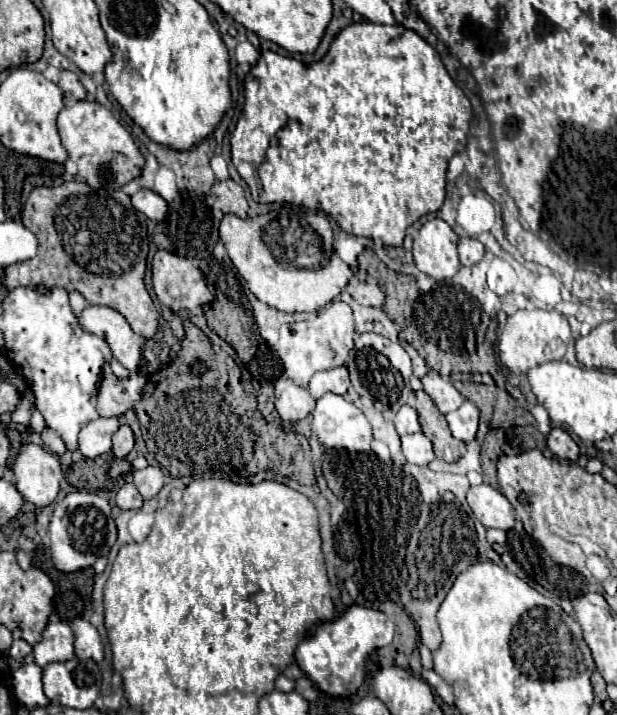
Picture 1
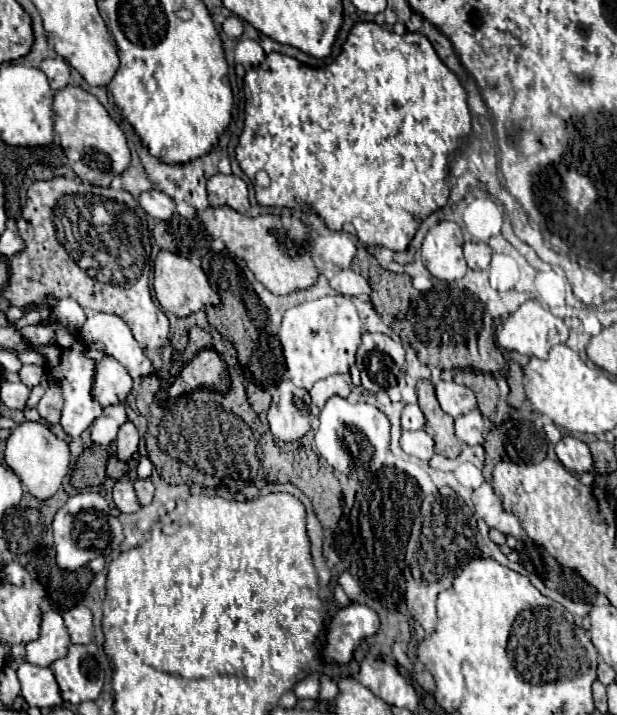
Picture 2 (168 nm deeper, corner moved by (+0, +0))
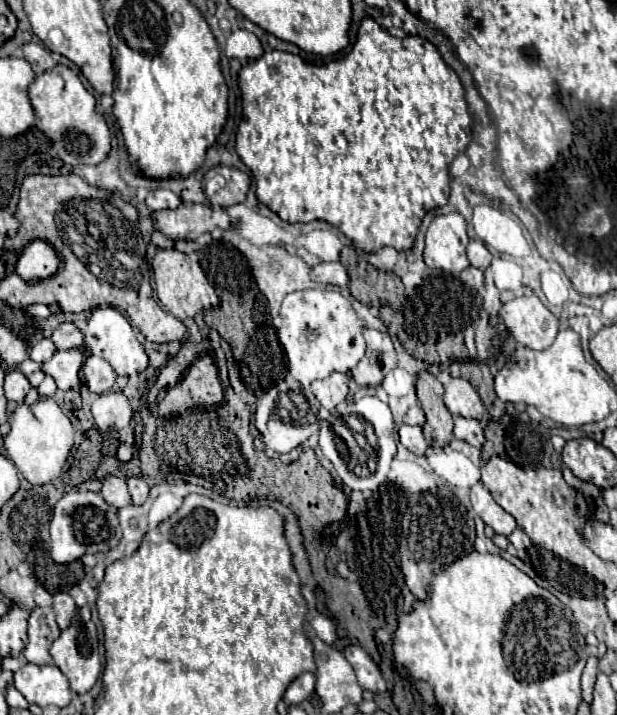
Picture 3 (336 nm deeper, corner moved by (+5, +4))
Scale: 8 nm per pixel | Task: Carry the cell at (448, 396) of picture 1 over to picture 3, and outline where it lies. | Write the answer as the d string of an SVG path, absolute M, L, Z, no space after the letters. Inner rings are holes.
M451 378L445 384L443 402L453 416L465 416L465 418L477 418L477 420L483 416L483 404L479 394L463 378Z

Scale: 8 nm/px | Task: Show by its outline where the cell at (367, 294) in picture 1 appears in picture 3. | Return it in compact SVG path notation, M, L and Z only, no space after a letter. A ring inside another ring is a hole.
M323 262L311 268L311 280L319 284L333 284L339 288L349 286L349 272L341 262Z

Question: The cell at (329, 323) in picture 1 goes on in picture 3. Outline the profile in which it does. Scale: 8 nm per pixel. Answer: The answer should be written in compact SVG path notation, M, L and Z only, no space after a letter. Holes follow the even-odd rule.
M301 290L291 292L281 306L279 342L289 360L289 374L307 390L313 380L331 372L351 372L365 356L363 322L355 314L351 302L333 290Z

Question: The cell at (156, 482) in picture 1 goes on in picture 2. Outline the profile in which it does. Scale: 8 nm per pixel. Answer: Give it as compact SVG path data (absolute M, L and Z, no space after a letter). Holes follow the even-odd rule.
M140 478L134 482L134 490L136 490L136 496L138 496L138 502L140 506L146 506L152 502L152 496L154 496L154 484L150 478Z

